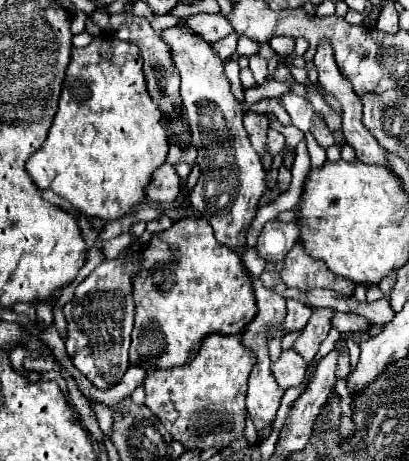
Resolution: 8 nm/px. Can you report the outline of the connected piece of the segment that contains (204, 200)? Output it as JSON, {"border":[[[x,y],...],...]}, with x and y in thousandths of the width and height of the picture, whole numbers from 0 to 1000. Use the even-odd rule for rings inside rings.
{"border":[[[408,61],[394,78],[418,100],[423,130],[443,161],[447,234],[472,286],[467,312],[482,321],[482,356],[491,369],[491,382],[462,421],[462,438],[511,477],[526,516],[594,555],[604,529],[599,508],[628,464],[633,434],[653,412],[638,347],[594,278],[594,239],[565,204],[560,169],[511,91],[447,61]]]}

